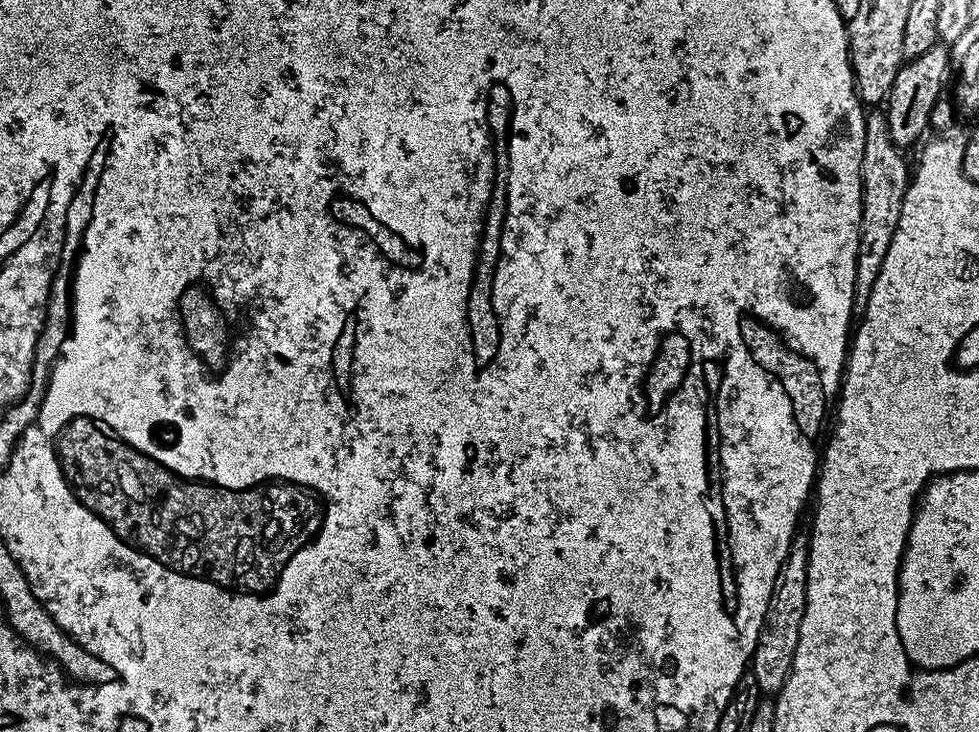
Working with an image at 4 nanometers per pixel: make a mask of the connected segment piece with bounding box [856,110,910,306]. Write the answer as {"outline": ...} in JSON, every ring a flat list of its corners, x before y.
{"outline":[[883,111,876,112,865,119,866,142,862,154,860,177,862,178,862,218,860,219,860,249,856,255,856,304,868,303,874,290,874,282,878,282,878,274,882,274,882,262,886,262,886,250,890,250,890,242,894,242,894,230,898,230,898,218,902,214,902,202,908,189,910,164,904,161,905,153,896,147,890,138,890,126,887,115]]}

